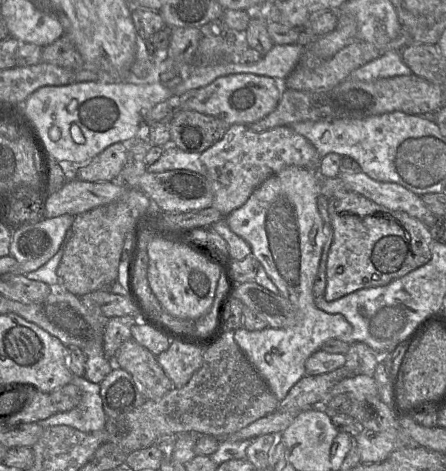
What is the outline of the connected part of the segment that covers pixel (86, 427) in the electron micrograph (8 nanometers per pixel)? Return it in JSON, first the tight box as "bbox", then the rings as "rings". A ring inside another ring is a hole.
{"bbox":[38,375,107,433],"rings":[[[73,375],[72,382],[82,391],[80,404],[68,411],[58,412],[51,417],[38,422],[45,427],[66,425],[85,433],[105,429],[107,416],[100,395],[100,385],[93,383],[84,376]]]}

